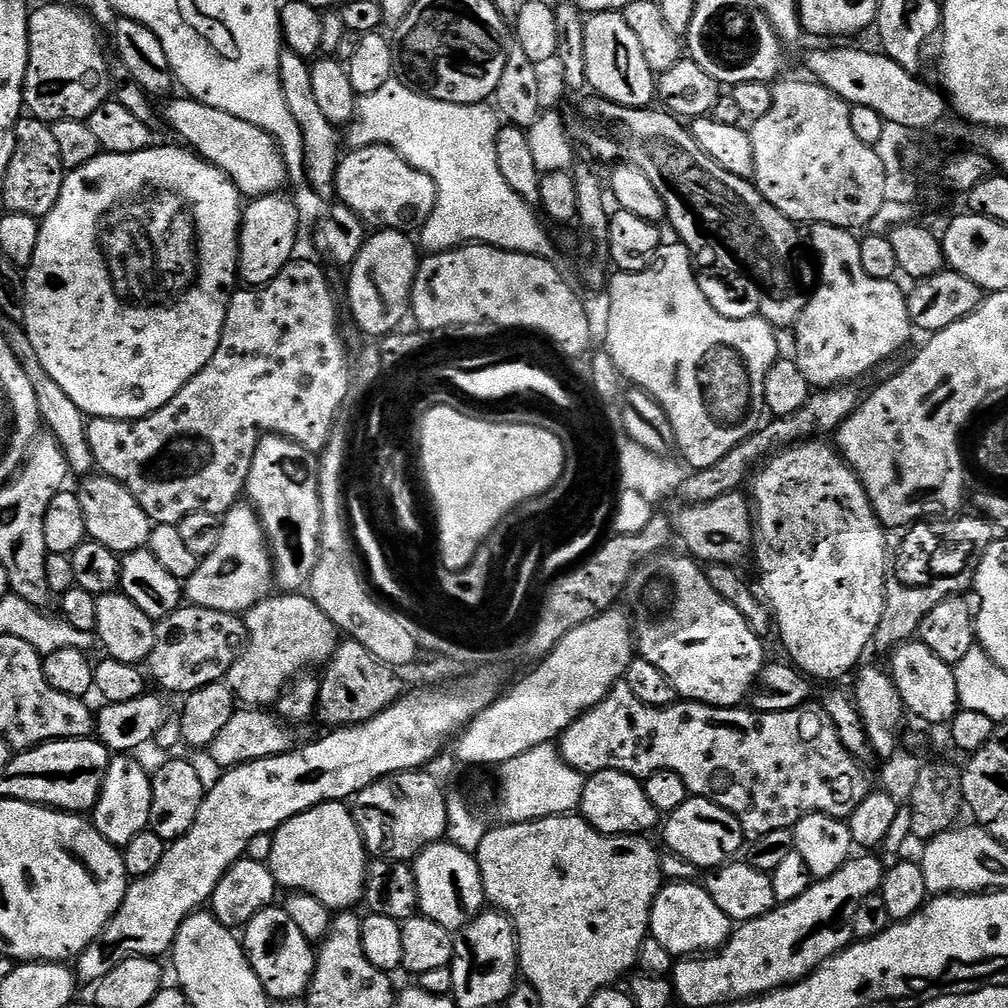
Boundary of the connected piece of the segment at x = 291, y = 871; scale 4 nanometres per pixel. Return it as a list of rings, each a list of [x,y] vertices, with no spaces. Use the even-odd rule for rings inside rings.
[[[333,802],[314,806],[276,829],[266,863],[281,889],[318,898],[318,902],[333,910],[352,910],[364,898],[370,853],[364,847],[351,807]]]

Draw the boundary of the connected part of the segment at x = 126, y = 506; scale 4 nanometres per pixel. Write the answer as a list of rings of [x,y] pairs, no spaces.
[[[103,474],[83,477],[79,484],[76,497],[82,508],[82,518],[86,518],[87,539],[97,540],[99,544],[117,554],[147,548],[154,525],[146,510],[138,506],[134,494],[130,494],[126,485]]]

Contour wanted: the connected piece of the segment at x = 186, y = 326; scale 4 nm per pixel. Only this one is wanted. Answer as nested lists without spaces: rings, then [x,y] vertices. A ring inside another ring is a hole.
[[[153,146],[134,154],[106,152],[86,162],[86,166],[71,169],[65,175],[64,185],[58,194],[58,202],[54,210],[50,210],[50,214],[40,220],[38,250],[34,250],[34,258],[24,278],[24,319],[22,323],[26,334],[30,334],[30,342],[38,354],[38,362],[46,366],[46,374],[50,374],[50,378],[54,378],[54,382],[58,382],[58,386],[66,390],[70,402],[74,402],[74,406],[78,406],[78,410],[82,410],[89,418],[141,420],[143,416],[154,414],[159,408],[166,406],[166,402],[170,402],[170,398],[174,398],[174,394],[181,392],[190,382],[190,378],[197,376],[206,366],[206,362],[210,362],[224,329],[228,303],[232,300],[233,292],[237,291],[240,267],[241,194],[225,172],[218,170],[212,164],[207,164],[201,156],[196,155],[187,147],[180,147]],[[168,188],[176,188],[176,192],[184,192],[184,196],[188,196],[188,204],[196,208],[196,220],[200,220],[200,244],[192,244],[192,248],[188,248],[188,244],[168,244],[168,240],[164,240],[164,228],[168,228]],[[152,212],[156,212],[156,220],[160,220],[160,224],[156,224],[156,232],[152,232]],[[100,232],[112,232],[112,240],[108,240],[108,248],[112,248],[112,264],[116,264],[116,268],[148,268],[148,264],[140,264],[140,260],[144,260],[144,248],[152,248],[152,244],[156,244],[156,252],[160,252],[160,260],[164,260],[164,252],[176,252],[176,256],[180,256],[180,248],[188,252],[188,260],[192,260],[192,256],[200,252],[200,260],[204,260],[204,280],[200,280],[200,288],[196,288],[196,292],[192,292],[192,296],[188,296],[188,300],[184,300],[180,308],[172,308],[172,312],[132,312],[132,308],[120,308],[120,304],[116,304],[116,296],[112,296],[112,288],[108,288],[108,276],[104,276],[104,256],[100,256],[100,244],[96,244],[96,236],[100,236]],[[140,232],[144,232],[144,240],[148,240],[148,244],[140,244],[140,240],[136,240]]]

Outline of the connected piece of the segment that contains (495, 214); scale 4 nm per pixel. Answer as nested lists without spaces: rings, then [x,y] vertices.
[[[393,78],[386,86],[374,90],[374,94],[359,97],[356,101],[356,115],[347,125],[349,145],[364,148],[368,144],[388,144],[410,166],[425,172],[436,187],[435,219],[444,220],[436,228],[436,236],[419,237],[418,244],[425,253],[449,252],[466,244],[489,244],[492,248],[505,248],[507,252],[527,252],[545,258],[551,257],[552,240],[546,229],[540,225],[537,209],[524,199],[502,178],[498,170],[498,134],[502,127],[501,117],[495,107],[483,104],[451,104],[424,96],[408,87],[403,80]]]

